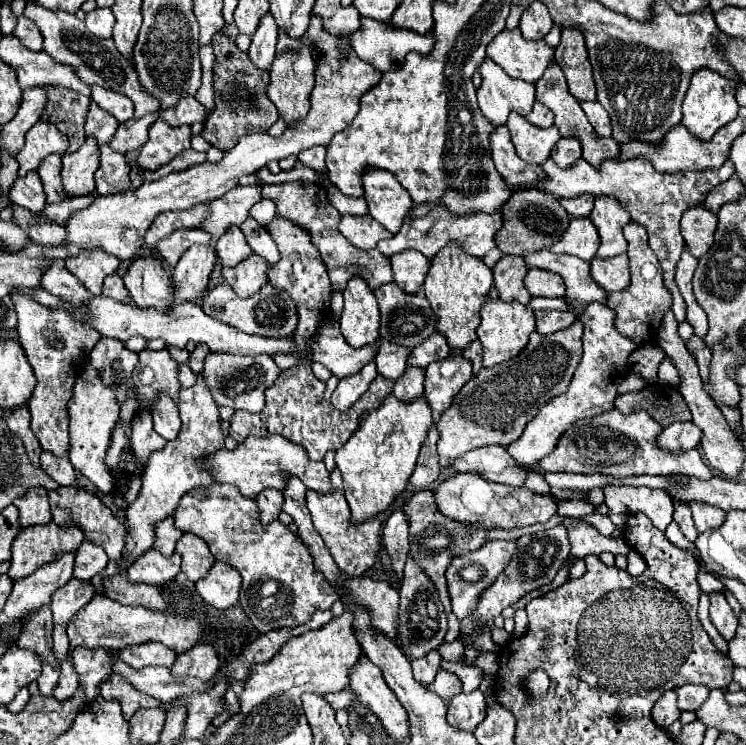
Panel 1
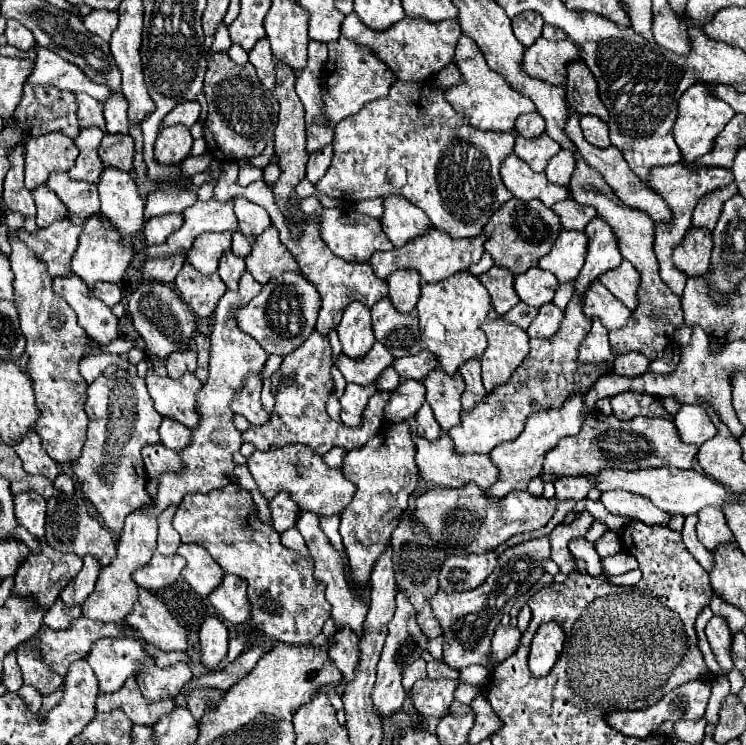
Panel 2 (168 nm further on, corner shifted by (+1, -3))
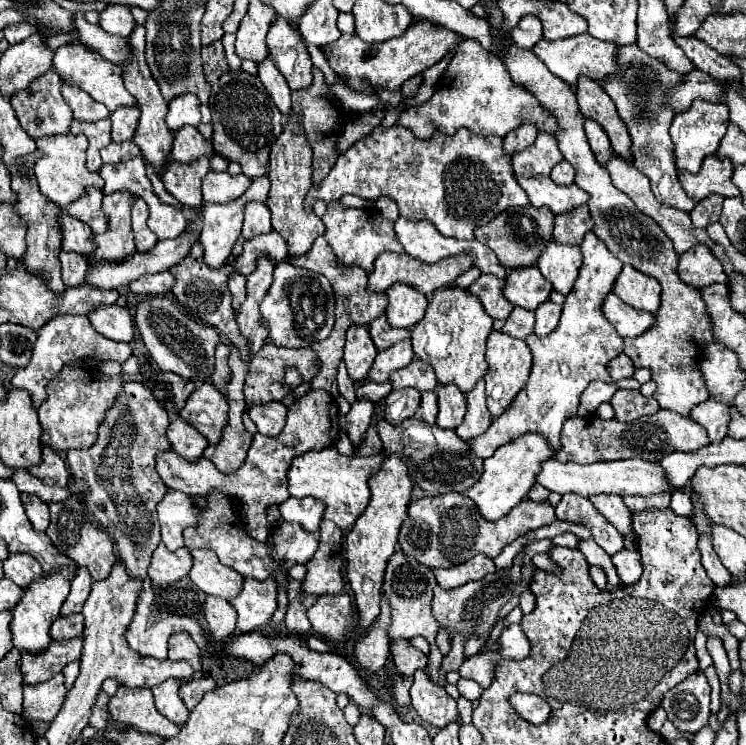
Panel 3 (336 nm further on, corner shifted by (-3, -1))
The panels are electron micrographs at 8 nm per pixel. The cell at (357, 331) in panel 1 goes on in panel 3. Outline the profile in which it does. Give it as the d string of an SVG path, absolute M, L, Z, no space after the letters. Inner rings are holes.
M352 325L346 331L346 347L344 347L344 363L354 381L364 381L378 349L368 335L368 327Z

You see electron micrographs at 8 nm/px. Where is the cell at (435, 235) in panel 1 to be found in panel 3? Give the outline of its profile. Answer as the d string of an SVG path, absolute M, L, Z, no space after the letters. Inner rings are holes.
M382 253L376 263L374 263L374 271L370 273L368 277L368 289L370 291L386 291L392 283L396 281L404 281L416 289L420 289L424 295L430 295L434 289L438 287L444 287L444 285L450 285L454 283L454 279L458 275L462 275L464 271L468 271L472 267L472 257L470 255L456 255L456 257L448 257L448 259L440 259L440 263L420 263L418 259L412 259L412 261L406 261L406 253L404 255L398 255L398 253Z

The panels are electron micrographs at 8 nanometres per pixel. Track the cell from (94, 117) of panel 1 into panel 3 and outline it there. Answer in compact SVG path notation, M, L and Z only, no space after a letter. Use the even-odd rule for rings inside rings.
M64 83L62 85L62 97L72 107L74 119L78 119L78 121L92 123L92 121L100 121L100 119L108 119L110 117L110 111L102 103L94 101L90 95L86 95L78 87L72 87L72 85Z

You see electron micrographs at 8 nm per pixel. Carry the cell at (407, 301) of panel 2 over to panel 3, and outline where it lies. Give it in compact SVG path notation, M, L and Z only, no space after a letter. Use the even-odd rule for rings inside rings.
M394 283L392 287L388 287L386 295L390 301L386 307L386 317L392 327L410 329L424 317L428 299L414 287L408 287L406 283Z

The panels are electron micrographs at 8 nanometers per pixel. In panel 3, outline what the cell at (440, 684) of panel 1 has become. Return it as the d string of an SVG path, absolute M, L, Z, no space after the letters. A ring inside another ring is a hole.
M420 669L414 673L414 683L410 687L410 699L416 713L430 725L442 729L458 717L456 701L446 693L444 687L434 685L428 675Z

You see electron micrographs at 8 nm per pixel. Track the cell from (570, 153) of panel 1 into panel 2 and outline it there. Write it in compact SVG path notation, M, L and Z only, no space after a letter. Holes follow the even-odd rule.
M560 151L556 157L552 157L552 161L546 167L546 177L550 183L556 185L568 185L572 171L574 171L574 155L572 151Z

